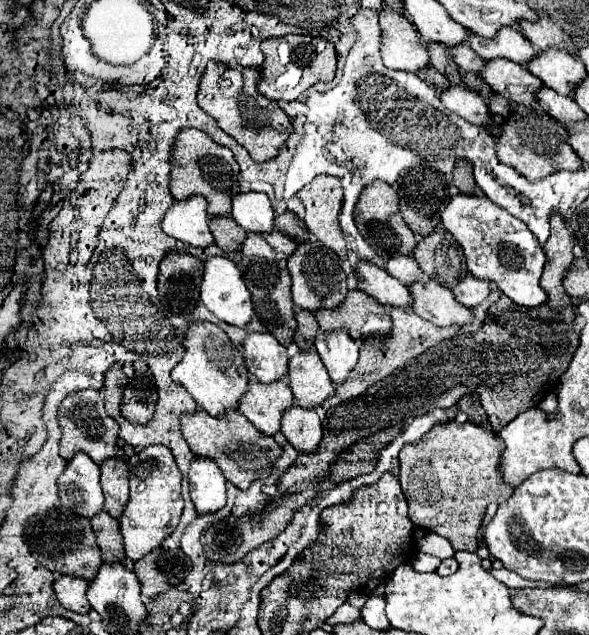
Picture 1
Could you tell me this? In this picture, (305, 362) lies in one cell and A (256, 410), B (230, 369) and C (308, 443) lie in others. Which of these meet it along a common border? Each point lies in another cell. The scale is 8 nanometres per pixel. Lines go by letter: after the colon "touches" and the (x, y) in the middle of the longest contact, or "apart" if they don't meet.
A: touches (290, 390)
B: apart
C: touches (303, 406)

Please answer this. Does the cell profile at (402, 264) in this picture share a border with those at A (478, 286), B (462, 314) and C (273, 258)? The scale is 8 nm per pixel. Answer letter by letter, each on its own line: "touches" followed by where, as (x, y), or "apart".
A: apart
B: touches (415, 280)
C: apart

